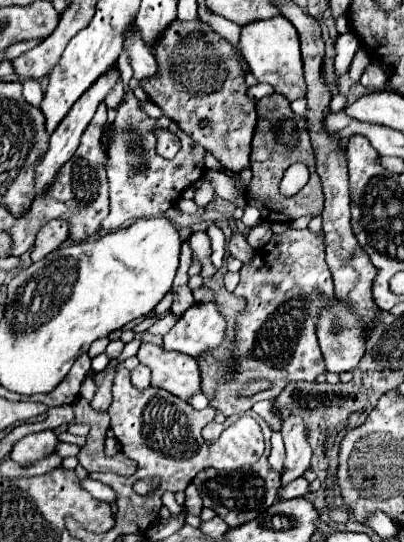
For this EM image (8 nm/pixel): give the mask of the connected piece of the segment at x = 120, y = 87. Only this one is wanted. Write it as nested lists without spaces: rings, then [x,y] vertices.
[[[120,78],[114,88],[110,91],[105,99],[105,103],[108,109],[114,108],[120,103],[124,92],[124,84]]]

